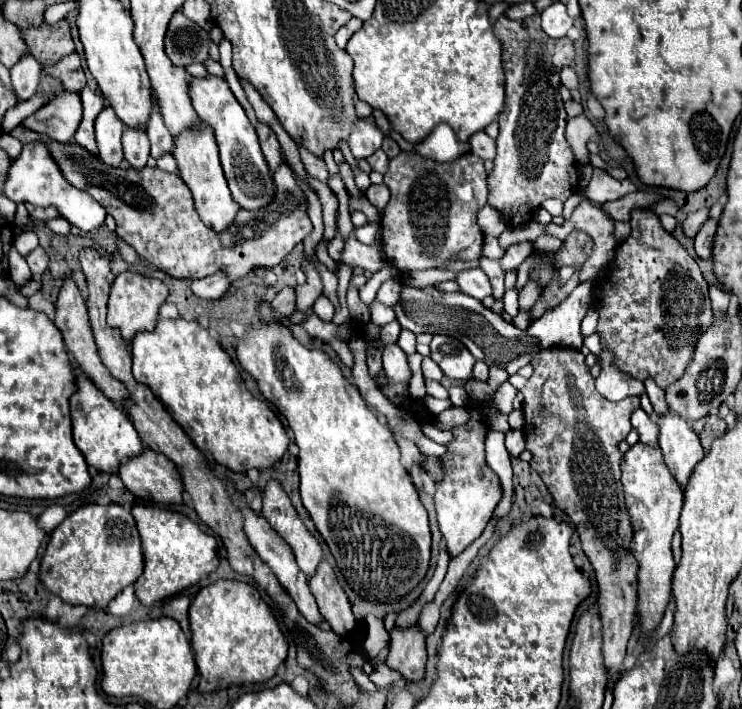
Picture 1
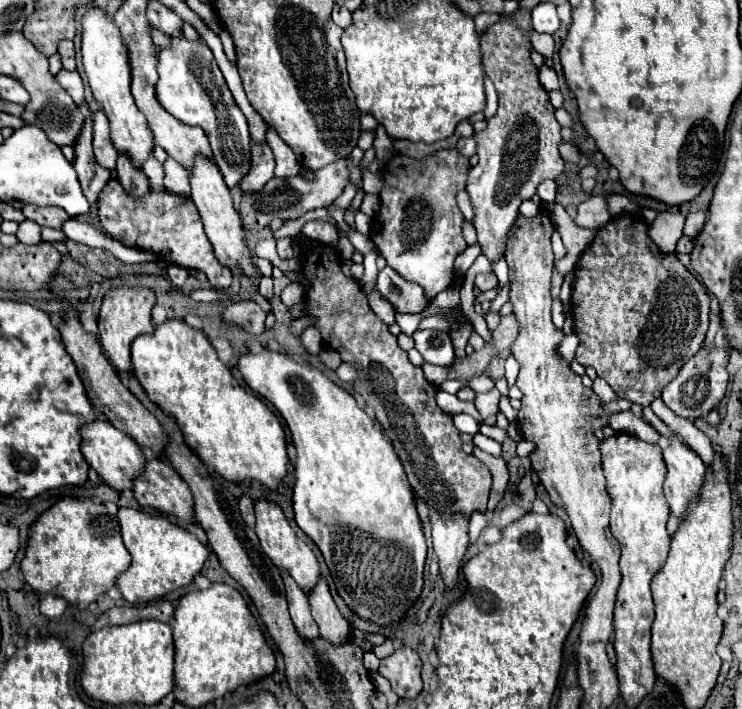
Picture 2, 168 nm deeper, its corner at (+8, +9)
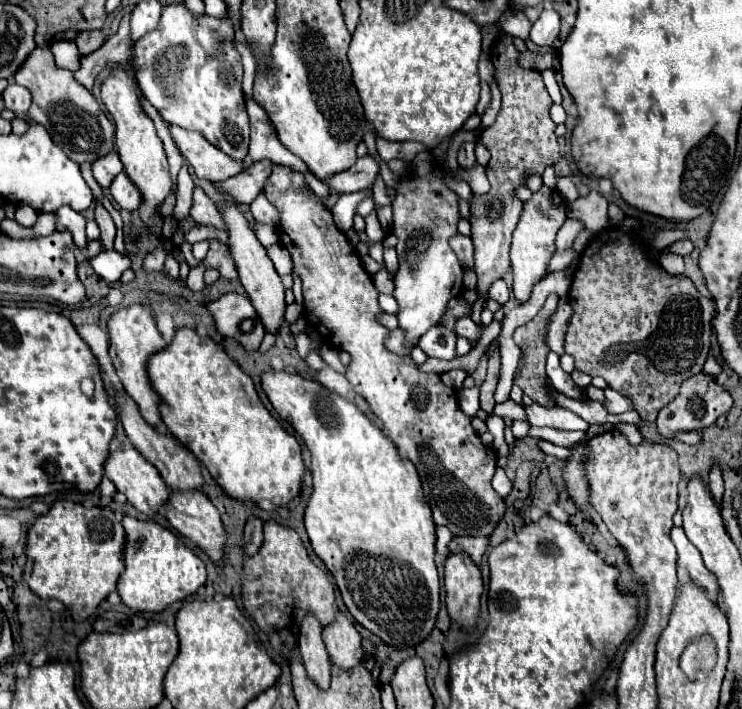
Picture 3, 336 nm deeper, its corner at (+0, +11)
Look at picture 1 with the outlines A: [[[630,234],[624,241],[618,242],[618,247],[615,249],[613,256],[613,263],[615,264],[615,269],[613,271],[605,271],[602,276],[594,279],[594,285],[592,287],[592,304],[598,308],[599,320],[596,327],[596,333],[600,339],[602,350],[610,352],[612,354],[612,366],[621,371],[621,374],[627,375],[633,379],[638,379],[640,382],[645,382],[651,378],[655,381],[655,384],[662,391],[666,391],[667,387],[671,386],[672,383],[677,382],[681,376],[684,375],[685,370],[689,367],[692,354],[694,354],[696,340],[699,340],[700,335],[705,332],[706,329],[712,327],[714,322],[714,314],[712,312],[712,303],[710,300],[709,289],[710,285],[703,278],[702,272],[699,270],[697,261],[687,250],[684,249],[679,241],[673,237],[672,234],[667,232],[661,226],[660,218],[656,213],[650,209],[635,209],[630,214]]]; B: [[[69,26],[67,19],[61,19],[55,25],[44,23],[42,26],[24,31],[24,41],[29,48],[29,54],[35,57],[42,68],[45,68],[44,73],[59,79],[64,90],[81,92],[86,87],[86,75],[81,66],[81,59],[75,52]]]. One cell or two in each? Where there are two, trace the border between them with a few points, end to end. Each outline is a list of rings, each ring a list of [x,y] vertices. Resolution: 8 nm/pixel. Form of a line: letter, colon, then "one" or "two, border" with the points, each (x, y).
A: one
B: two, border (74, 52), (65, 54), (54, 64), (44, 67)

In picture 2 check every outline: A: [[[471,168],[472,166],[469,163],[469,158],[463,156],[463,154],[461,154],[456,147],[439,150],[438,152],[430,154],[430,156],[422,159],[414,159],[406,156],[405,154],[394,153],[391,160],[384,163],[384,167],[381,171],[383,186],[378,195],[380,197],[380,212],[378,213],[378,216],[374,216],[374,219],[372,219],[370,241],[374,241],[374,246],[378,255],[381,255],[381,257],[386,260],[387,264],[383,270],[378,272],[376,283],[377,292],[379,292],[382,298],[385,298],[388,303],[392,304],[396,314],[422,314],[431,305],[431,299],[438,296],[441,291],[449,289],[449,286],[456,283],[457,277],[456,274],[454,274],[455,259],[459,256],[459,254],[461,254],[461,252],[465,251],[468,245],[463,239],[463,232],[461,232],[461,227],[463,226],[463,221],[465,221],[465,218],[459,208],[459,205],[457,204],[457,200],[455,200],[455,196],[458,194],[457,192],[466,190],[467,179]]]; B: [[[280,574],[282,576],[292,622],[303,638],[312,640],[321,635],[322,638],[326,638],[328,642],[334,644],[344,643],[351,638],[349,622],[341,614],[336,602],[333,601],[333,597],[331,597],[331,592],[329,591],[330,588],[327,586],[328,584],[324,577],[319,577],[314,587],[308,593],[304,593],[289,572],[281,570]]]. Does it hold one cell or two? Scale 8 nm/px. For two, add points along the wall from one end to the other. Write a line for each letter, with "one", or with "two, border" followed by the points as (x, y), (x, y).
A: two, border (387, 266), (396, 270), (405, 278), (417, 282), (424, 292), (432, 298)
B: two, border (308, 593), (307, 600), (310, 613), (317, 624), (320, 634)

